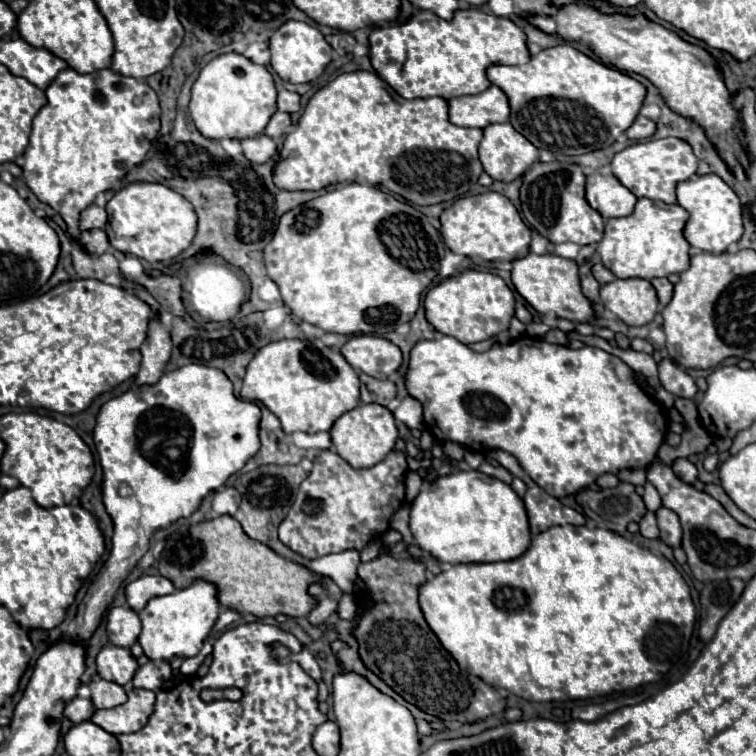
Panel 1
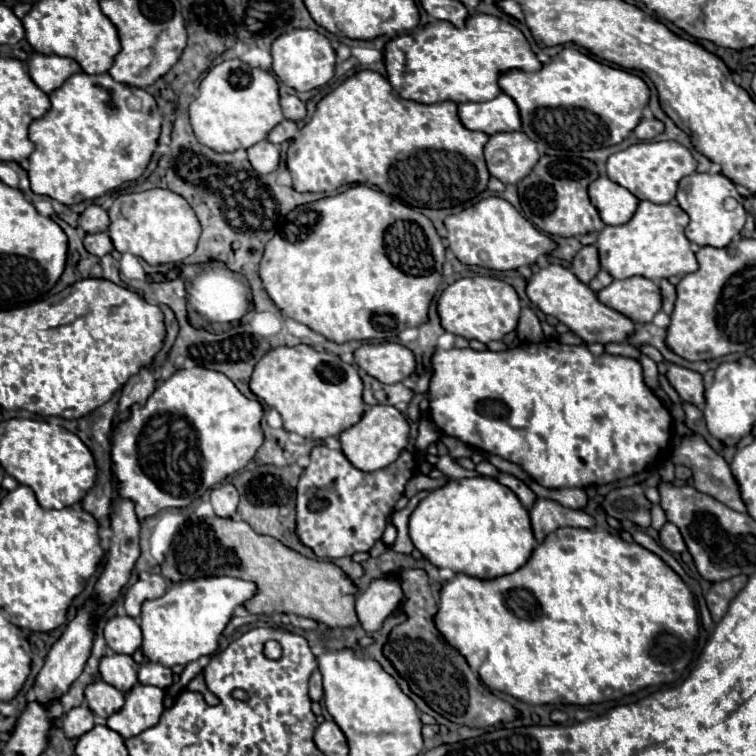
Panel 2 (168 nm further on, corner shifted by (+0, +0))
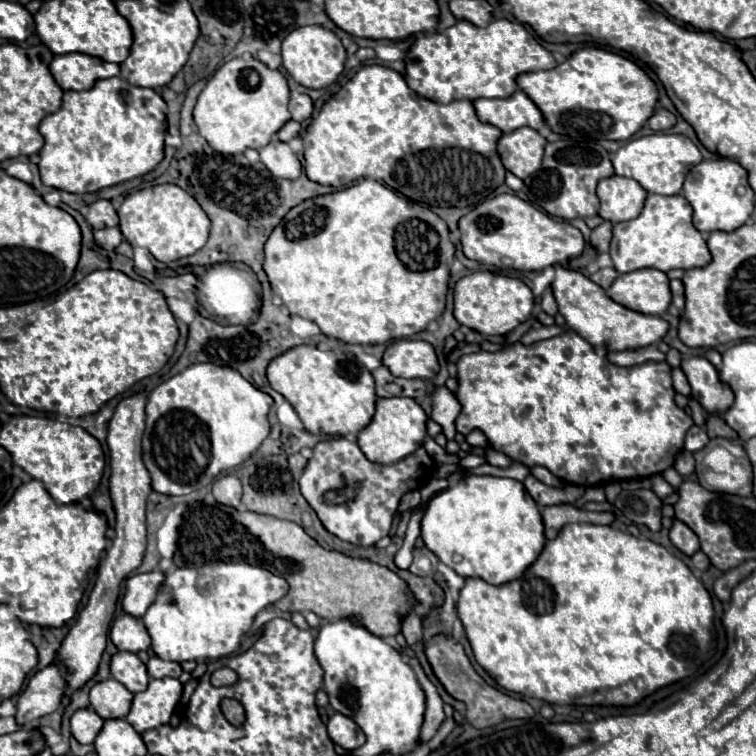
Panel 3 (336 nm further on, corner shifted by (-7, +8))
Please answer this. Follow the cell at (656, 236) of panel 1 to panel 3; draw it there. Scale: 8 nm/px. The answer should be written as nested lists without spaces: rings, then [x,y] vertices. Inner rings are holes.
[[[649,194],[645,200],[645,208],[643,212],[627,222],[619,222],[613,226],[613,240],[611,240],[611,260],[617,272],[633,272],[639,268],[657,268],[663,272],[669,272],[673,268],[697,268],[697,266],[705,266],[711,262],[711,254],[707,250],[707,244],[703,240],[703,234],[699,230],[695,230],[693,222],[693,208],[687,202],[685,196],[661,196],[661,194]]]

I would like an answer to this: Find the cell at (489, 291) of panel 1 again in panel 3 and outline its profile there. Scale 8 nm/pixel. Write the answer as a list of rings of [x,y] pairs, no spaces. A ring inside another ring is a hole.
[[[489,270],[473,272],[469,276],[463,276],[455,284],[455,318],[459,324],[477,330],[483,336],[505,336],[513,328],[517,328],[521,322],[531,318],[533,310],[533,294],[531,290],[519,280],[505,274],[495,274]]]

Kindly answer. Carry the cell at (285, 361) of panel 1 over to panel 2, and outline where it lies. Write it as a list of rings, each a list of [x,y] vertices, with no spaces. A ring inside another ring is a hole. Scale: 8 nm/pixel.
[[[306,344],[274,348],[262,356],[252,372],[250,390],[280,412],[288,432],[314,440],[326,440],[330,436],[338,438],[344,430],[360,422],[366,408],[358,368],[342,362],[334,354],[318,352]]]

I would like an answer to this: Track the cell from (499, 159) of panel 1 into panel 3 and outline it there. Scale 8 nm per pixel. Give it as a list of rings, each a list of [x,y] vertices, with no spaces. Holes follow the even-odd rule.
[[[525,126],[503,134],[497,142],[497,152],[503,166],[517,178],[525,180],[541,166],[545,144],[547,140],[537,130]]]

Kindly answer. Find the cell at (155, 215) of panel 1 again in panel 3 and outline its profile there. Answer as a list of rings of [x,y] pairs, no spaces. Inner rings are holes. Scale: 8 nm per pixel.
[[[159,184],[153,188],[135,190],[125,196],[119,214],[119,230],[131,246],[147,248],[159,262],[179,260],[195,254],[209,238],[209,218],[203,208],[183,188],[175,184]]]

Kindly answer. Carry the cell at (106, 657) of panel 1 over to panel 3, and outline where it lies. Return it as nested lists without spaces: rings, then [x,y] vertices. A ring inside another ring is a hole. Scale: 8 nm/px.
[[[117,652],[111,660],[111,676],[119,680],[129,692],[141,692],[149,684],[145,664],[133,652]]]

